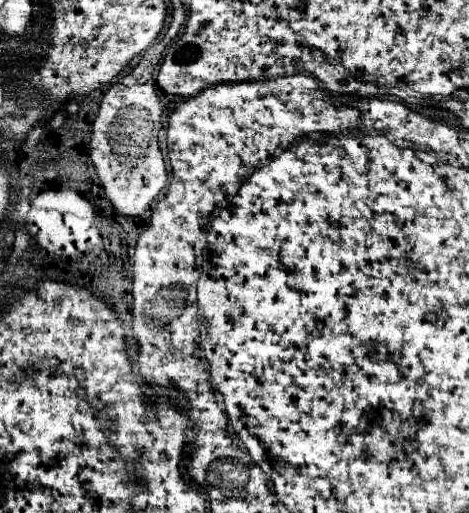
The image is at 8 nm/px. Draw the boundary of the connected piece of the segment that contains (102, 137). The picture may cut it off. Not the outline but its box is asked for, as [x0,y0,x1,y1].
[91,4,185,218]

